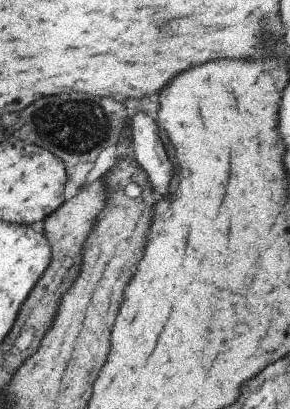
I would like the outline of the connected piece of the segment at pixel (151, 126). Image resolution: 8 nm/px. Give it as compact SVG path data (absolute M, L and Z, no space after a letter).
M138 111L129 119L132 135L130 144L135 162L145 172L150 187L154 187L158 193L166 193L166 185L172 175L172 165L156 137L156 116Z

